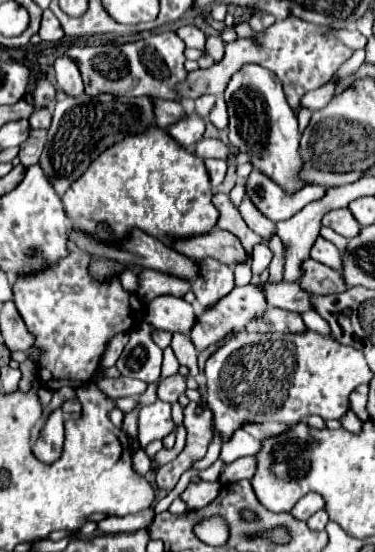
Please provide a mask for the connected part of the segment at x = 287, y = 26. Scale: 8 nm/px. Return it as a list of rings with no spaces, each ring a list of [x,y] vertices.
[[[289,16],[285,20],[275,22],[265,32],[257,32],[251,38],[237,38],[225,46],[225,56],[221,62],[213,64],[211,68],[199,68],[189,74],[189,78],[179,84],[179,92],[183,98],[199,98],[203,94],[221,96],[227,88],[227,82],[237,72],[237,68],[245,64],[259,64],[271,72],[277,74],[277,78],[283,84],[285,96],[293,112],[299,112],[299,100],[303,94],[317,90],[331,82],[331,78],[337,74],[343,62],[347,62],[353,56],[353,48],[345,46],[335,34],[331,34],[335,28],[331,26],[319,26],[305,22],[297,16]]]

